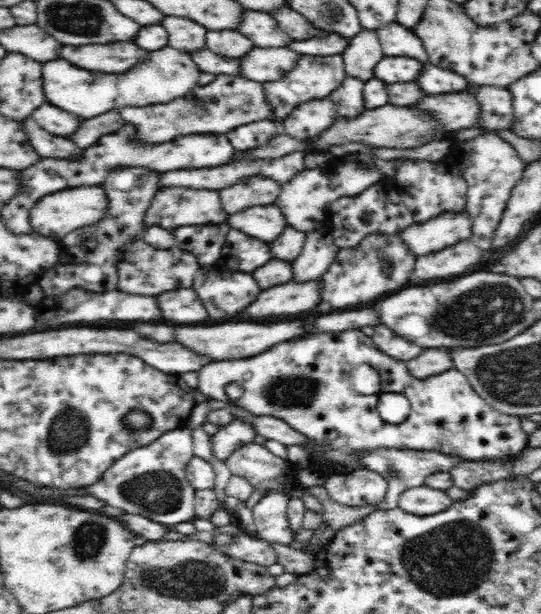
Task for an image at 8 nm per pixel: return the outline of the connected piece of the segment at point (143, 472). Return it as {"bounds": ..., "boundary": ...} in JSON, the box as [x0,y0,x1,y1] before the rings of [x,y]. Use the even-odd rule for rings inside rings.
{"bounds":[83,427,196,528],"boundary":[[[181,427],[161,435],[146,447],[129,451],[115,461],[97,483],[83,488],[107,506],[121,508],[127,514],[141,515],[170,528],[191,521],[196,515],[196,492],[186,479],[186,468],[194,457],[193,431],[193,428]]]}

